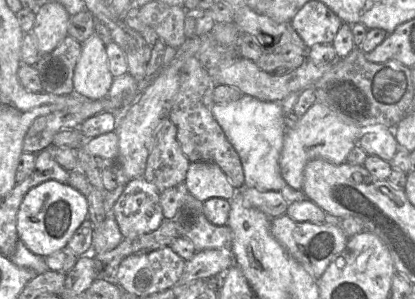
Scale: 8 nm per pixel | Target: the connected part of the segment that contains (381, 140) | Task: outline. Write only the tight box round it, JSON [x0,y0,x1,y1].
[358,125,399,162]

